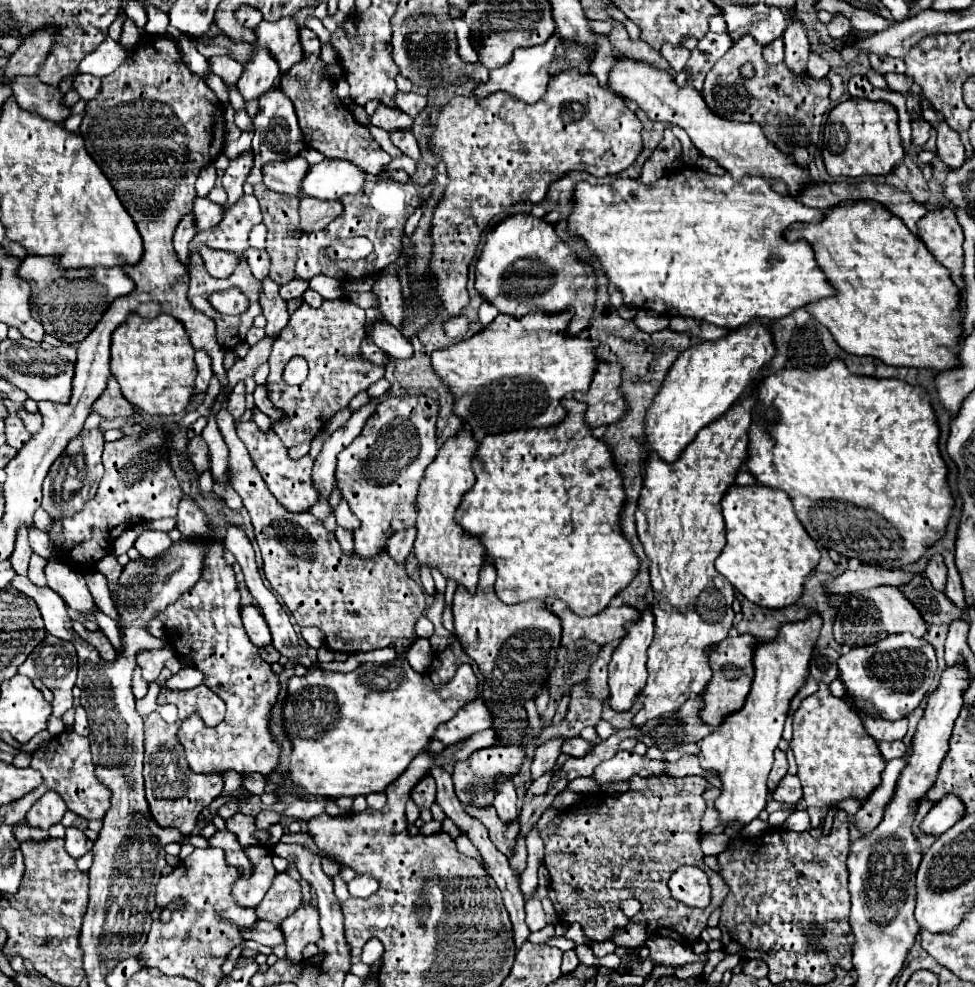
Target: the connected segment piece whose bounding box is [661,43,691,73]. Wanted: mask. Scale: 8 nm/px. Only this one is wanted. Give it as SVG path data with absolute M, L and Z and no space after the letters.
M665 43L663 49L661 49L661 55L669 61L669 65L671 65L671 69L673 69L675 73L681 73L683 67L687 65L687 61L689 61L691 51L685 49L685 47L675 47L675 49L673 49L673 47L669 47L669 43Z

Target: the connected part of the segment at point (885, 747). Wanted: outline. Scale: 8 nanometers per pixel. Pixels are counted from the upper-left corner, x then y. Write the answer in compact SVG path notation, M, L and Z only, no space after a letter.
M881 741L879 743L879 751L885 759L895 759L907 753L907 747L903 741Z

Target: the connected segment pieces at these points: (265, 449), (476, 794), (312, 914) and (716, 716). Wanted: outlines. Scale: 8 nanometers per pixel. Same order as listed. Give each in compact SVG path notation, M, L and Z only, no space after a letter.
M252 422L242 423L237 426L237 435L244 443L245 447L251 451L251 459L257 467L257 471L261 473L263 481L267 483L269 491L275 495L275 499L279 503L283 503L289 511L307 511L313 503L317 503L317 491L313 491L313 483L311 483L311 469L313 469L313 459L309 455L293 461L287 455L287 447L281 443L281 439L269 431L262 432L255 422L253 422L253 430L249 427Z
M493 745L493 747L475 751L469 759L457 761L453 767L453 783L455 783L455 793L457 793L459 801L463 805L475 805L475 807L491 805L493 803L493 779L499 775L513 777L515 773L519 773L519 765L521 765L523 757L525 757L525 751L521 745L519 747L517 745L509 745L509 747Z
M303 903L293 915L289 915L281 925L285 935L285 951L291 963L301 961L301 951L307 943L319 941L323 937L319 927L319 915L313 903Z
M737 635L727 637L723 643L717 643L717 647L711 649L709 667L713 671L713 677L705 687L703 709L699 713L703 723L707 723L709 727L717 727L717 723L721 723L721 715L729 715L729 711L735 711L745 701L749 693L749 683L753 679L753 647L753 635Z

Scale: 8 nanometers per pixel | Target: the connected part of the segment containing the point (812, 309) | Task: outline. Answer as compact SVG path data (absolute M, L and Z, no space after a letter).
M845 201L823 211L819 223L793 223L785 231L787 241L807 241L813 247L815 261L837 291L831 297L805 305L805 311L825 325L837 345L851 355L871 355L895 367L927 367L933 371L957 365L959 335L957 325L957 287L949 271L927 251L901 219L889 215L887 207L877 201Z

